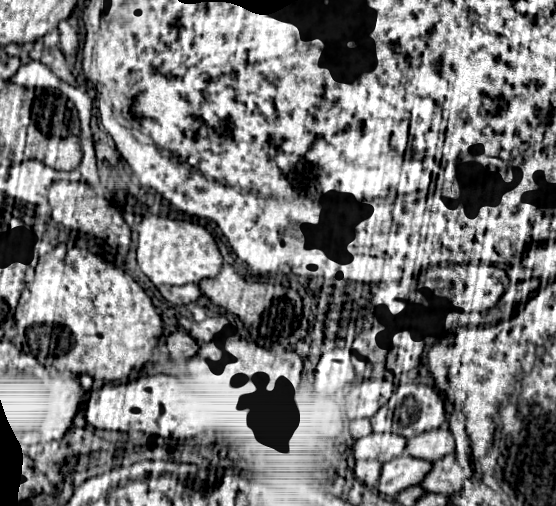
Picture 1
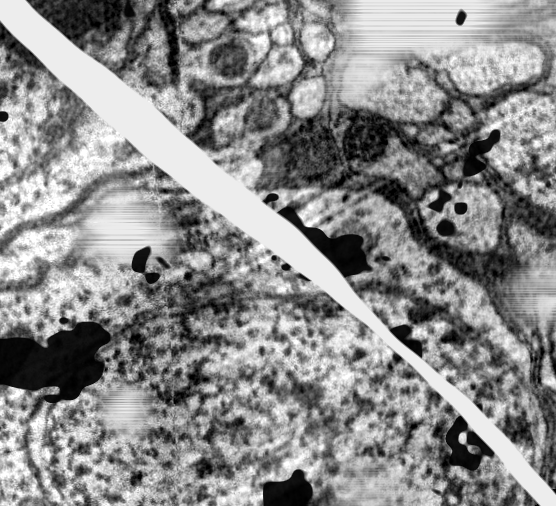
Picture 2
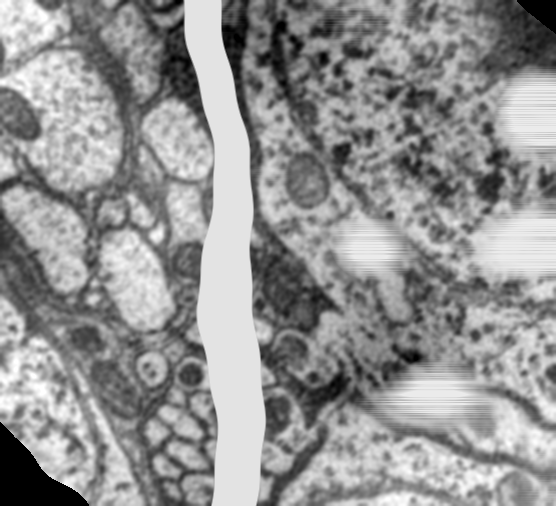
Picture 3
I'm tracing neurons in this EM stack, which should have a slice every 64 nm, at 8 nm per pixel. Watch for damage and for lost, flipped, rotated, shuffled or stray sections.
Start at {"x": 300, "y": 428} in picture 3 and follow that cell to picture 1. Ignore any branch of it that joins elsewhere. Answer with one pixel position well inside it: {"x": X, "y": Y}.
{"x": 413, "y": 408}

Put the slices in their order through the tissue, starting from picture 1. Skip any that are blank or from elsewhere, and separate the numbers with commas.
1, 2, 3

